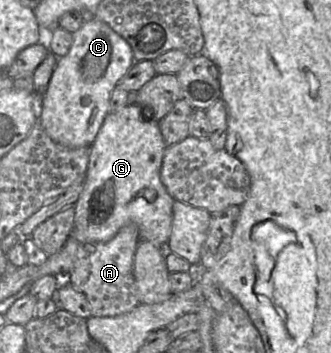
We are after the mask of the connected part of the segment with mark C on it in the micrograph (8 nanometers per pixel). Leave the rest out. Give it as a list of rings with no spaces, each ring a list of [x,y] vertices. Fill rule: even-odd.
[[[95,17],[84,20],[72,37],[68,53],[57,58],[47,88],[39,96],[38,120],[54,142],[71,148],[90,147],[109,113],[109,100],[114,88],[135,59],[129,43]]]

